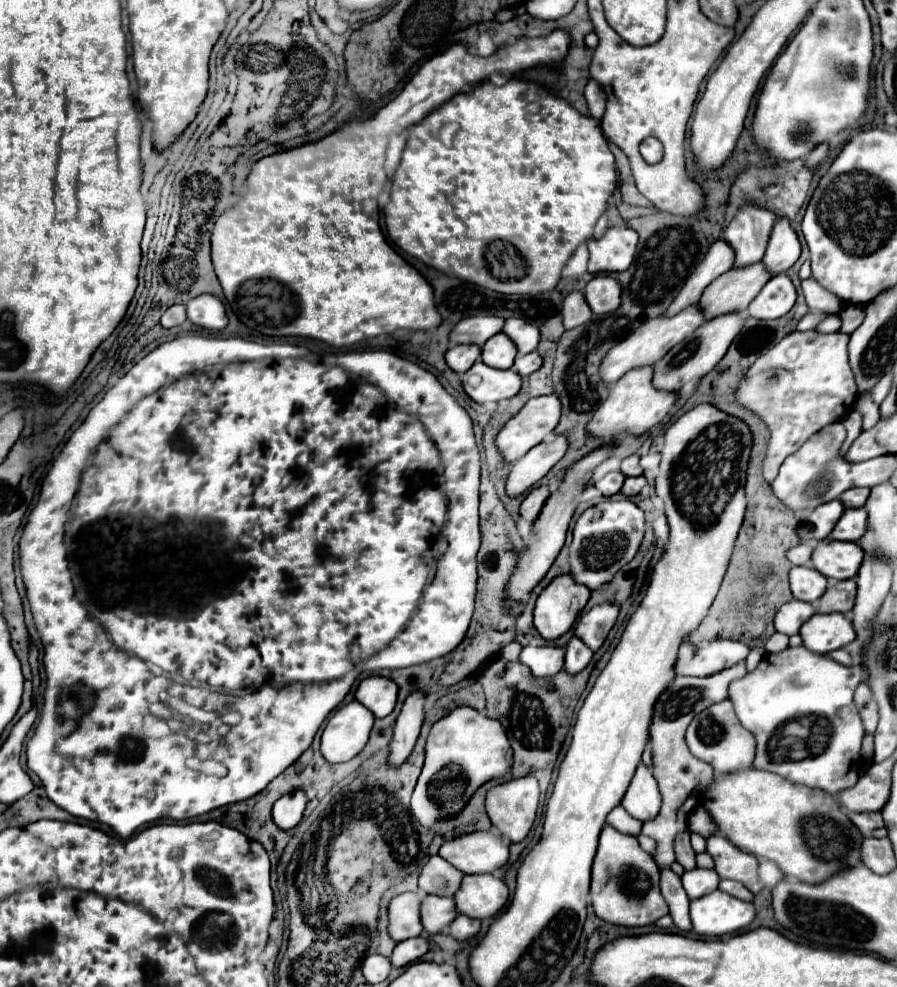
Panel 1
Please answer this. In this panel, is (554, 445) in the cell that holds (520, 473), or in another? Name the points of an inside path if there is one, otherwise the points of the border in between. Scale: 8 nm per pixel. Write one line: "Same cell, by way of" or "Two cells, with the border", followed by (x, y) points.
Same cell, by way of (535, 455)

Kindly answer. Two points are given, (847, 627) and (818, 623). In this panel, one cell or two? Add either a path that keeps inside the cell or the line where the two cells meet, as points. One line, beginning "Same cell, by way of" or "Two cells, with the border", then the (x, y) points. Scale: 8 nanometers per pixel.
Same cell, by way of (833, 628)

